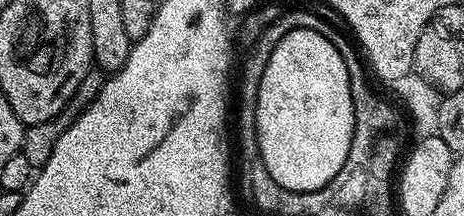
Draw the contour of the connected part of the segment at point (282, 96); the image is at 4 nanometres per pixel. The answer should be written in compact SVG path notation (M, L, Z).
M300 28L286 33L284 37L274 46L274 51L270 54L270 59L266 62L266 69L262 77L255 84L256 92L256 131L257 145L259 147L259 162L266 165L270 177L278 181L278 185L288 187L292 191L317 191L322 189L342 169L346 157L350 153L350 145L354 137L354 101L350 93L350 73L347 72L346 64L342 61L342 56L335 49L334 45L322 37L321 33L316 33L314 29Z

